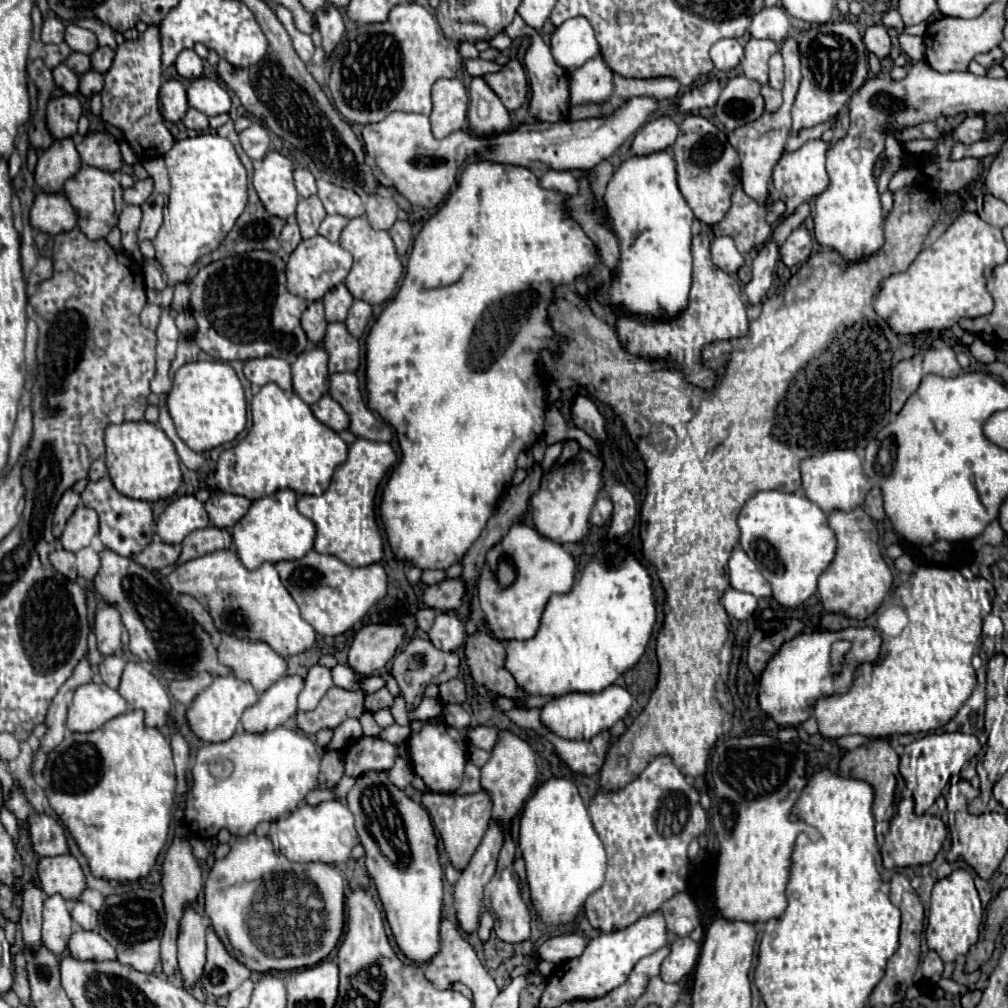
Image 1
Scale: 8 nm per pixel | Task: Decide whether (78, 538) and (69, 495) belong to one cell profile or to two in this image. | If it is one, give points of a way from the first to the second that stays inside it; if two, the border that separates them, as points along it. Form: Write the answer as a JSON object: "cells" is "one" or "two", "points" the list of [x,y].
{"cells":"two","points":[[59,539],[62,535],[62,532],[64,531],[66,522],[72,517],[74,510],[79,506],[79,503],[81,503]]}

